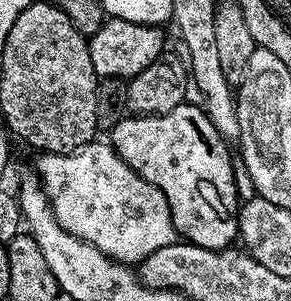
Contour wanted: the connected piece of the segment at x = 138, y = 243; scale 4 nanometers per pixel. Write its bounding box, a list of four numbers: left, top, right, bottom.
[36,141,176,265]

